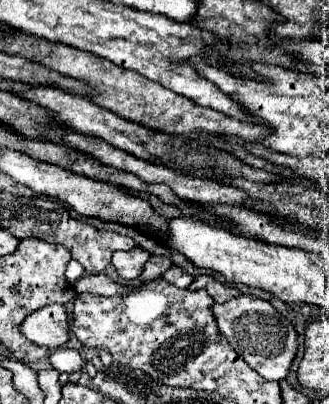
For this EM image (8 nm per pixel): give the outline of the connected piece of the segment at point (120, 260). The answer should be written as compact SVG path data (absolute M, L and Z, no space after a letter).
M133 248L131 252L115 252L113 254L113 266L117 274L125 280L131 282L137 276L141 276L145 262L151 258L151 254L143 248Z

